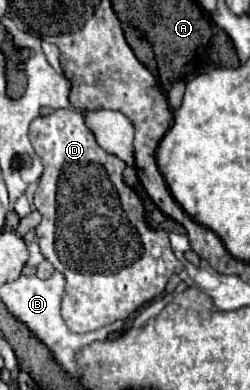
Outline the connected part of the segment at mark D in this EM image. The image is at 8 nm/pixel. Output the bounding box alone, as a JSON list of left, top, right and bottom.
[30,108,184,334]

